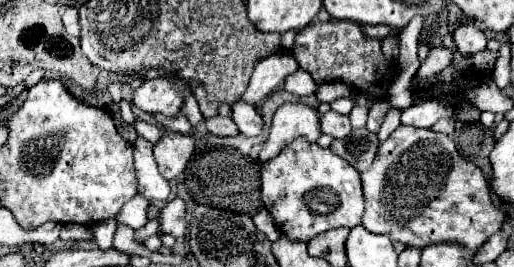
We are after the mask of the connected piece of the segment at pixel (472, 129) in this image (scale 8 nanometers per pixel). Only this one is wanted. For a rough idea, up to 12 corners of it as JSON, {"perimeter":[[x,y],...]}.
{"perimeter":[[480,122],[456,128],[460,156],[474,162],[488,178],[488,156],[496,144]]}

